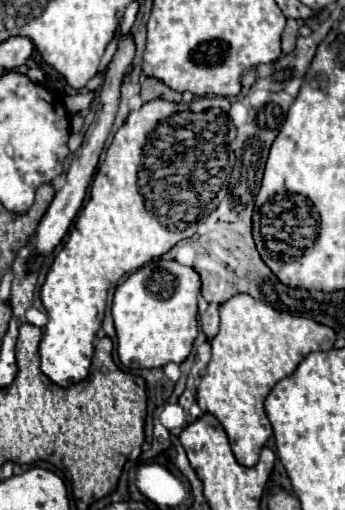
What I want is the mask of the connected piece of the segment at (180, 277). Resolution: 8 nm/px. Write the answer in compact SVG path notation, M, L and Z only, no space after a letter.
M154 259L134 271L124 283L116 287L112 301L112 317L118 333L118 357L128 369L146 369L146 367L164 367L166 363L182 363L194 345L198 335L198 293L200 293L200 275L186 265L180 265L174 259Z

